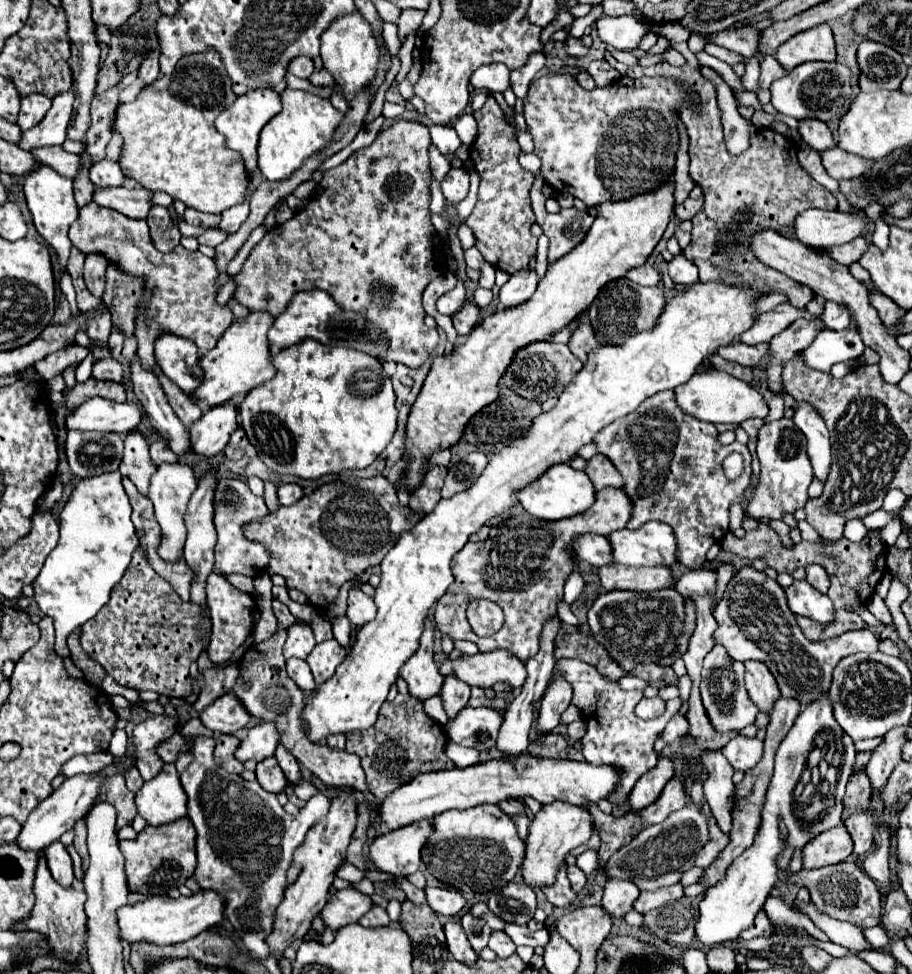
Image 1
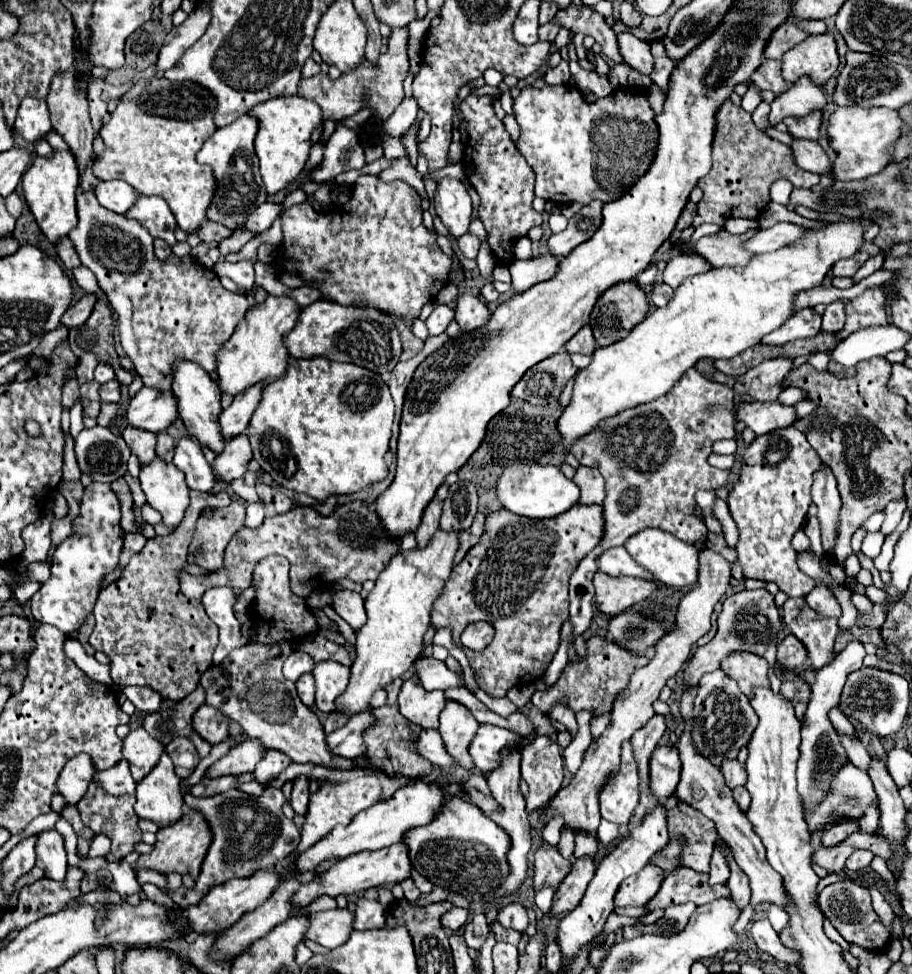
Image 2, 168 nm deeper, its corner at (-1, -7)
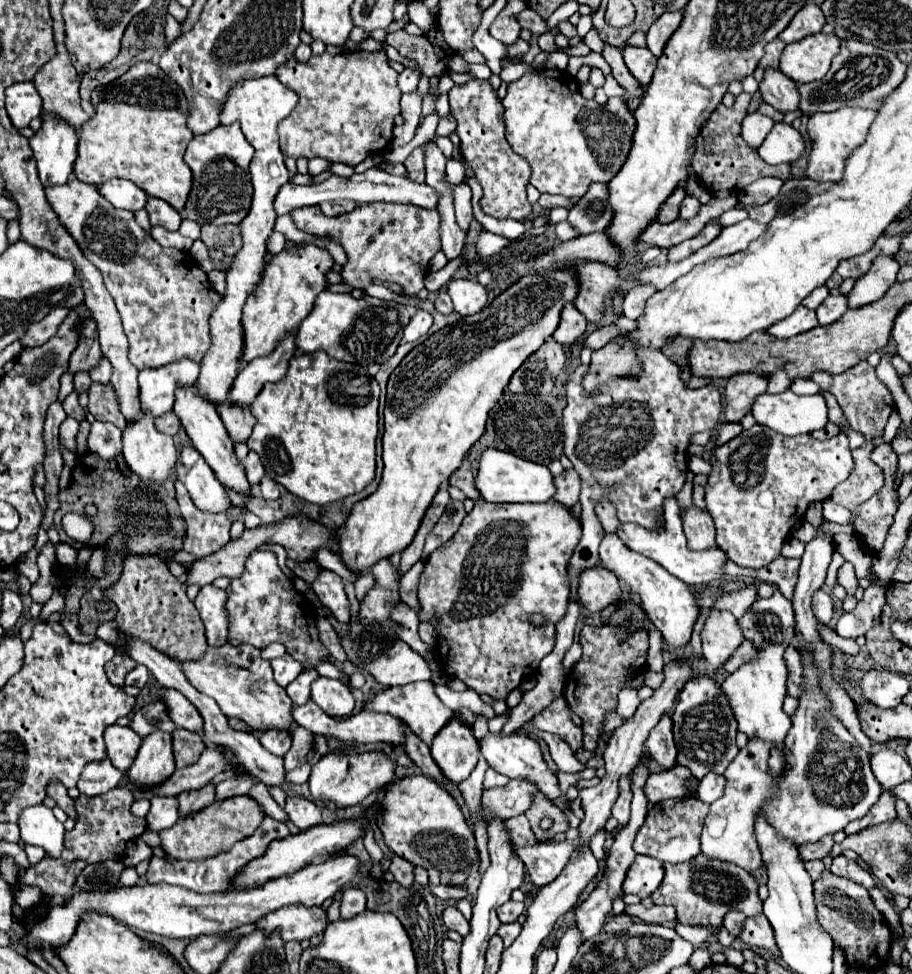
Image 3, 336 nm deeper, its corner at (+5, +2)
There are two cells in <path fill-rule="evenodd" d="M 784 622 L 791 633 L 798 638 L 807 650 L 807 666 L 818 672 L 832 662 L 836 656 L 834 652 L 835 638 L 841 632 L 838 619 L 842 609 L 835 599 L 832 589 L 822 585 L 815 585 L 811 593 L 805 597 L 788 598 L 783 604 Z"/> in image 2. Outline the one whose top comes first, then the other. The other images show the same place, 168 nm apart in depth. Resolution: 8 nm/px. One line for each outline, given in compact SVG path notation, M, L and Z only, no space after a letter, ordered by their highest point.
M815 585L811 593L804 598L809 607L817 611L817 614L820 614L823 618L839 619L841 617L841 605L835 599L832 589L822 585Z
M804 597L788 598L783 604L782 610L784 610L785 624L789 626L791 633L801 641L805 650L807 650L807 666L818 672L821 668L829 665L836 656L836 652L833 651L835 638L841 632L838 619L823 618L820 614L817 614L817 611L809 607Z

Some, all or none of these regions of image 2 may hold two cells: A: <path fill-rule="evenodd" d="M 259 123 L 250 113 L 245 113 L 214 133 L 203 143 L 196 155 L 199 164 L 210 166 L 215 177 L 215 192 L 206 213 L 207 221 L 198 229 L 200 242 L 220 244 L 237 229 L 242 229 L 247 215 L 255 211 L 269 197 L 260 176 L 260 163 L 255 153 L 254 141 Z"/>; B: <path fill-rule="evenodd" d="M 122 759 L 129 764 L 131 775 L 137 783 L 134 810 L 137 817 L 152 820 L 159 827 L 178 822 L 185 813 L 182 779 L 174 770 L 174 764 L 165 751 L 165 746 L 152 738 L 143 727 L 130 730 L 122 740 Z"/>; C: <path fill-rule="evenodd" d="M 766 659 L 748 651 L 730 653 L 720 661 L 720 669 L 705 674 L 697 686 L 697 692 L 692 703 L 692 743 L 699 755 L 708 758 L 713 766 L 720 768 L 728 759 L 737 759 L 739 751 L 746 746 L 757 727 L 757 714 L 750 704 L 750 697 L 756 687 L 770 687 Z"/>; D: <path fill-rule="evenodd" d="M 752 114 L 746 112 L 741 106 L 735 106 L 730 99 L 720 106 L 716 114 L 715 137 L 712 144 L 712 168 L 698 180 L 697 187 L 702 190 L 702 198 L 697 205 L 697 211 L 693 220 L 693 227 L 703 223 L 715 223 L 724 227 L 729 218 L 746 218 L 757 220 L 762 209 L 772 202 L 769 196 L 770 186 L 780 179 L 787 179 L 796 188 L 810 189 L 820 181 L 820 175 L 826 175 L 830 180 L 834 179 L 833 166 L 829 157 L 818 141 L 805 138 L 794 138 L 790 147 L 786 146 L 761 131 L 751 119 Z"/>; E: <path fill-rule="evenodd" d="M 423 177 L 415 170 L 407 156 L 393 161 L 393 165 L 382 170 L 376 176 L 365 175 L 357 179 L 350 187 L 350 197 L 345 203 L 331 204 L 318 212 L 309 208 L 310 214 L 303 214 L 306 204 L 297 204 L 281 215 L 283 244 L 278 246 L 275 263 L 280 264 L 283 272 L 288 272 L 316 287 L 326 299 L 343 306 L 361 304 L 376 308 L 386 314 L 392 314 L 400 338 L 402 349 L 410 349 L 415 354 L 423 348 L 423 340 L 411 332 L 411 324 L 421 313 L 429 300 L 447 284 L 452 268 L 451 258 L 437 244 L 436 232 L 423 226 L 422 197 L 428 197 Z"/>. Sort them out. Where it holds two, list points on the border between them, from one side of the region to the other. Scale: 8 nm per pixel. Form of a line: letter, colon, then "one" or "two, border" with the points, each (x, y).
A: two, border (207, 221), (212, 220), (221, 223), (233, 231)
B: two, border (164, 750), (153, 768), (137, 783)
C: two, border (720, 668), (736, 683), (749, 697)
D: two, border (790, 147), (791, 158), (799, 167), (820, 174)
E: two, border (376, 177), (382, 178), (385, 181), (401, 179), (408, 183), (421, 197)

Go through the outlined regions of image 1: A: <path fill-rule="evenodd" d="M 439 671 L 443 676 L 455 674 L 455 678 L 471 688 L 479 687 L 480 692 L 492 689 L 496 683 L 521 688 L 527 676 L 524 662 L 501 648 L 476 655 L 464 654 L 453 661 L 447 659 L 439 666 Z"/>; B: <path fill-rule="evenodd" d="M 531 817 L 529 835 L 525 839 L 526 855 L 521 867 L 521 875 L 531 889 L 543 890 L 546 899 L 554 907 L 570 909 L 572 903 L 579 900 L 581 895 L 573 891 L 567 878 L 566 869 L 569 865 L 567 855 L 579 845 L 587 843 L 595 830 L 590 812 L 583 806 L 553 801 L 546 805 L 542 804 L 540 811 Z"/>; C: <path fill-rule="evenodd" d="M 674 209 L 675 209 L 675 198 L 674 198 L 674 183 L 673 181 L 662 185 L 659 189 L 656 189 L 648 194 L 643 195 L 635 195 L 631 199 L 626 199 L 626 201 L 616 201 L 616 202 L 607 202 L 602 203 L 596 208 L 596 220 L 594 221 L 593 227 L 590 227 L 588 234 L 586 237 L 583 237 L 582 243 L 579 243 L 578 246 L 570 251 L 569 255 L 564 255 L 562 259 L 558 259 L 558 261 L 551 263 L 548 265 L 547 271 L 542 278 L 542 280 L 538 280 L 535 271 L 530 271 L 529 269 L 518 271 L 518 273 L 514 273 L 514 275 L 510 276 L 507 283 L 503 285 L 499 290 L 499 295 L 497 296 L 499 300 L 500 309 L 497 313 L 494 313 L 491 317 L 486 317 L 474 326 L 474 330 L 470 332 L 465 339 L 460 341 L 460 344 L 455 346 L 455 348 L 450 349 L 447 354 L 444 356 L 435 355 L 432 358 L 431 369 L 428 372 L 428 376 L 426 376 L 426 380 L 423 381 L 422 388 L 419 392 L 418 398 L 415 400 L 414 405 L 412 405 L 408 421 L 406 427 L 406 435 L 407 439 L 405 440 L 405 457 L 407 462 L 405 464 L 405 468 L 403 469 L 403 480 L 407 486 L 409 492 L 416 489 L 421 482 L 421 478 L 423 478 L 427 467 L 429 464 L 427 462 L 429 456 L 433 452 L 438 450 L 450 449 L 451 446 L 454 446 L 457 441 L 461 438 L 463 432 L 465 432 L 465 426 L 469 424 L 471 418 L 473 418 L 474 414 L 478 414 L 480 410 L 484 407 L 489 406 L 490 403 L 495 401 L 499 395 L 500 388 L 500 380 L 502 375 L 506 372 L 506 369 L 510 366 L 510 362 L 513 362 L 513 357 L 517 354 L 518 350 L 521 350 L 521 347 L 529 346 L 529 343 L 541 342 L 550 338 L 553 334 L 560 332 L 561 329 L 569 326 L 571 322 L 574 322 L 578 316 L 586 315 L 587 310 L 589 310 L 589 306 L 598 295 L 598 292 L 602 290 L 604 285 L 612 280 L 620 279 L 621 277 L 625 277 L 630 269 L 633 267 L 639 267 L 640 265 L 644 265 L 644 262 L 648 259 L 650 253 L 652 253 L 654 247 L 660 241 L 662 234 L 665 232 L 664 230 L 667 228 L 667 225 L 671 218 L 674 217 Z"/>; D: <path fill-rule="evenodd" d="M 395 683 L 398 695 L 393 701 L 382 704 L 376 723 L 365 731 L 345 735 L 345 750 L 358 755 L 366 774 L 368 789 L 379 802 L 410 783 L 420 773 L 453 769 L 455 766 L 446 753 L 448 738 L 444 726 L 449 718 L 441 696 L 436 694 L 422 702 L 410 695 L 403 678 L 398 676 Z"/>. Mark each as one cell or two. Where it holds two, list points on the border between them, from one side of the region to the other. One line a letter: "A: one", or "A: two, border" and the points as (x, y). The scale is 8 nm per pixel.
A: one
B: two, border (566, 866), (563, 865), (558, 870), (554, 882), (544, 890)
C: two, border (539, 281), (529, 299), (516, 306), (500, 308)
D: two, border (425, 702), (424, 711), (443, 727)

